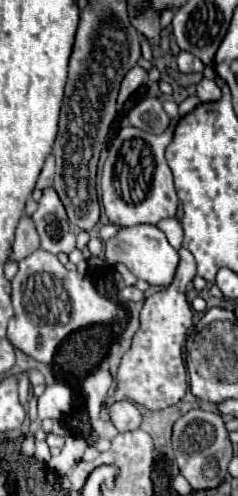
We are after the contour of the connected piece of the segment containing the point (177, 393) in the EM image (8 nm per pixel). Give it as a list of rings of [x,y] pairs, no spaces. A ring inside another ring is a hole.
[[[185,248],[179,250],[179,258],[181,260],[179,260],[179,266],[177,266],[173,282],[167,288],[163,288],[161,292],[155,292],[153,296],[149,296],[145,300],[145,306],[141,310],[141,326],[135,332],[135,336],[131,340],[131,348],[123,356],[119,372],[117,372],[117,386],[119,388],[117,388],[117,392],[113,396],[107,398],[107,402],[131,400],[131,402],[141,404],[141,406],[145,406],[149,410],[161,410],[161,408],[167,408],[171,404],[177,404],[185,396],[189,385],[187,370],[185,370],[185,364],[183,364],[183,346],[185,346],[188,330],[193,327],[193,312],[190,304],[187,304],[187,300],[185,300],[185,286],[195,276],[195,258]]]

